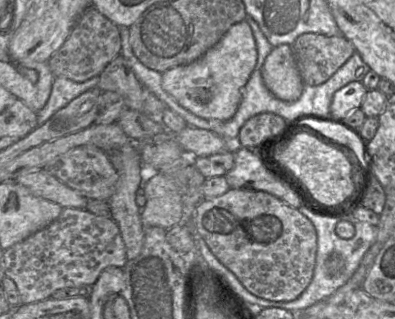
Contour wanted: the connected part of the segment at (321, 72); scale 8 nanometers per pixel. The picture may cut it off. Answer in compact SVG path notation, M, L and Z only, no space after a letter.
M304 33L293 42L292 50L305 85L327 81L355 52L344 36Z

